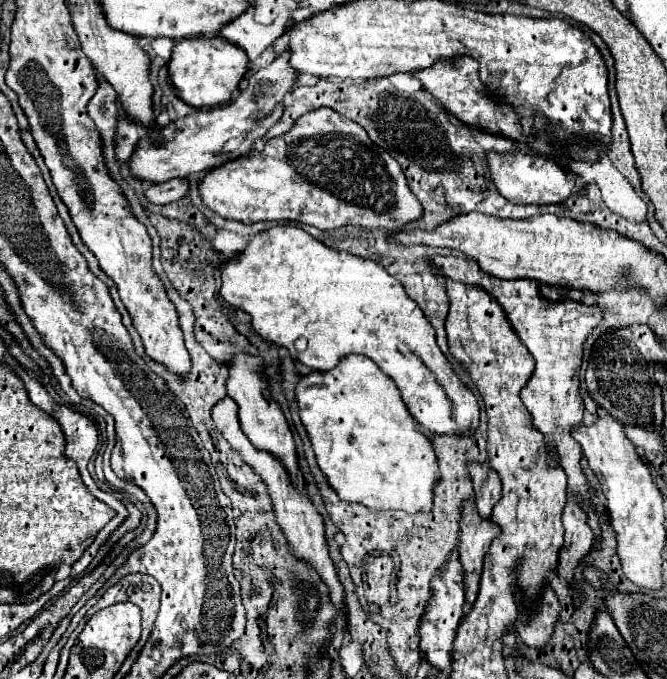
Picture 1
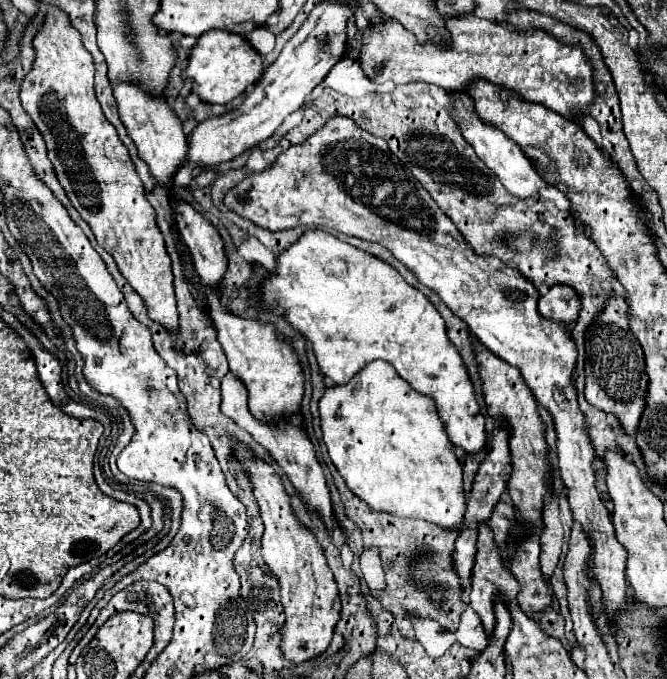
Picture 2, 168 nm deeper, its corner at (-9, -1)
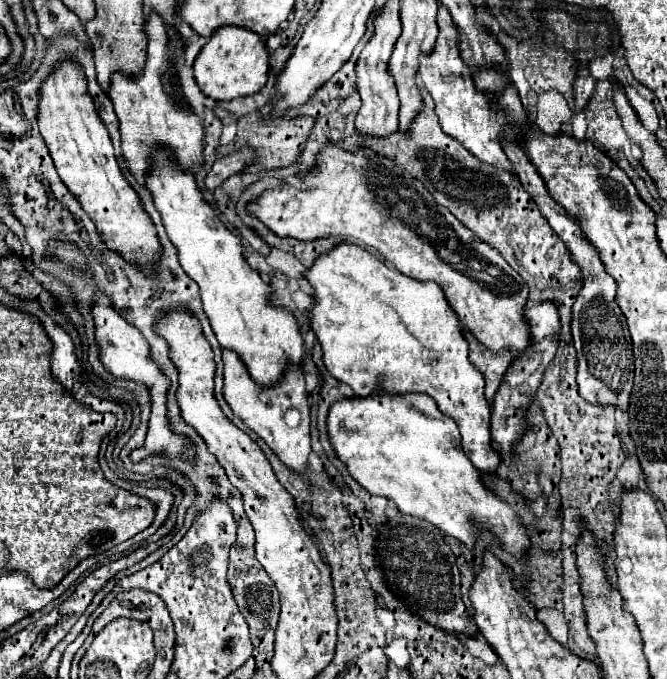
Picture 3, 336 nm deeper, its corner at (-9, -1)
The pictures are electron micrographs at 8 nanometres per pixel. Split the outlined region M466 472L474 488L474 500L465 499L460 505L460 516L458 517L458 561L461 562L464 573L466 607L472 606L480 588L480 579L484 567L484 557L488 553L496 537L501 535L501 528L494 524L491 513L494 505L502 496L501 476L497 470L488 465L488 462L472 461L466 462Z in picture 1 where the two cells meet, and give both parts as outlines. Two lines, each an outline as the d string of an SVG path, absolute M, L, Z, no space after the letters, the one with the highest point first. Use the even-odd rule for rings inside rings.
M466 462L466 472L474 488L474 500L481 517L491 518L494 505L502 496L501 476L497 470L488 465L488 462Z
M465 499L460 505L458 517L458 561L464 573L466 607L472 606L480 588L484 557L501 528L492 519L481 517L475 500Z

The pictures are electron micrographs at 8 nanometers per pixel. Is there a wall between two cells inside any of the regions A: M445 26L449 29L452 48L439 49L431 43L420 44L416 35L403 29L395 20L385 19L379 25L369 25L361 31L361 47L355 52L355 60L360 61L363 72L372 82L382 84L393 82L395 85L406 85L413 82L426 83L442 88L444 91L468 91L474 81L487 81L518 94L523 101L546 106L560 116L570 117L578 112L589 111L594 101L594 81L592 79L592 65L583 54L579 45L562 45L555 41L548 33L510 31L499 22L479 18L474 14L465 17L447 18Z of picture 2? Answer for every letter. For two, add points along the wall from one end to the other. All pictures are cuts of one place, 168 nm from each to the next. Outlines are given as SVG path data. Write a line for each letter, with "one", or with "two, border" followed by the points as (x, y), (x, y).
A: one

